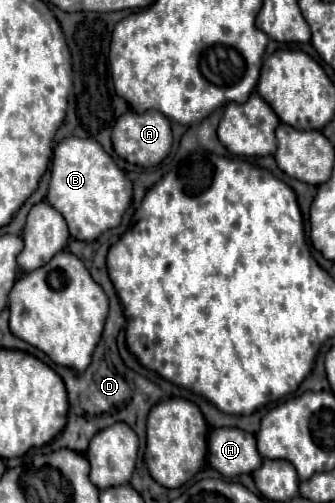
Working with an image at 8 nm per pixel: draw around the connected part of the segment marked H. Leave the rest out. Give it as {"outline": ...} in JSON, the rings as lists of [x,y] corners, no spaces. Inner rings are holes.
{"outline":[[[214,428],[208,440],[208,462],[226,478],[236,478],[240,474],[252,474],[260,468],[262,456],[258,456],[256,440],[252,434],[238,428]]]}

